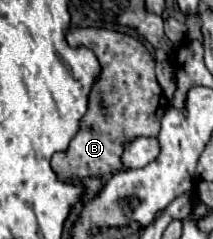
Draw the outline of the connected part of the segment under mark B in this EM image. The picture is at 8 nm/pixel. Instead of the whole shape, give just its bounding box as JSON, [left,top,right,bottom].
[51,29,169,181]

